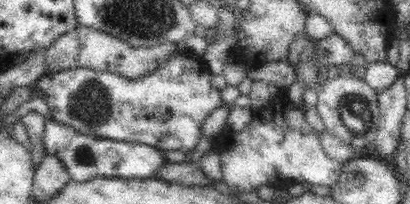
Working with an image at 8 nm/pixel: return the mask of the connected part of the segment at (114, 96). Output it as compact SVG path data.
M194 55L172 57L162 70L144 80L130 81L116 74L90 68L62 70L50 74L50 77L52 86L44 96L48 104L48 114L45 115L48 120L72 128L81 136L148 144L162 151L196 152L200 140L205 136L203 125L223 105L218 90L211 87L211 75L205 62Z

